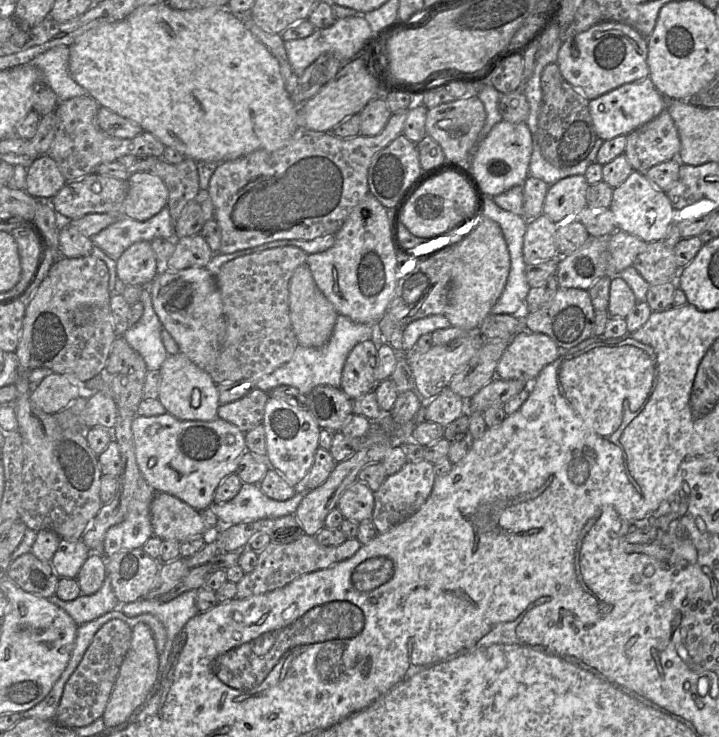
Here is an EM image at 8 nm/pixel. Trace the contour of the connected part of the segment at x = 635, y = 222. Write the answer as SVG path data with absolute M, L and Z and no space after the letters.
M633 171L618 187L613 189L609 209L614 215L617 229L635 235L649 243L663 240L674 219L678 217L666 192L656 188L645 173Z

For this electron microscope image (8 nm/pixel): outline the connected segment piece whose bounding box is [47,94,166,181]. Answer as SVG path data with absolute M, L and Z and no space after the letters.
M88 94L59 102L56 131L47 152L58 164L66 181L73 181L94 173L102 163L112 162L125 155L162 157L166 146L153 134L143 132L132 139L121 139L103 132L96 123L99 104Z

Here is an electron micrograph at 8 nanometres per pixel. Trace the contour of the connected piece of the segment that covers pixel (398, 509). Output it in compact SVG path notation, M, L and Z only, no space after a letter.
M424 459L418 462L407 462L398 472L387 476L374 492L372 522L377 533L390 530L417 512L431 494L435 478L433 464Z

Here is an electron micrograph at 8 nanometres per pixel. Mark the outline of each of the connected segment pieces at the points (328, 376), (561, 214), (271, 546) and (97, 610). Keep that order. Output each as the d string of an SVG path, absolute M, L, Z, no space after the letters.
M338 315L328 342L320 348L298 345L293 357L271 374L254 383L255 388L269 392L278 386L292 386L306 394L317 385L341 388L341 377L345 361L353 347L363 341L376 338L376 324L361 324L350 318Z
M584 175L569 176L550 185L542 213L556 225L578 219L579 213L587 206L588 187Z
M304 533L288 544L269 543L258 553L255 568L250 573L245 574L236 584L235 598L245 599L282 588L304 574L328 568L352 557L361 546L356 538L347 539L338 546L321 546L316 542L314 536L308 536Z
M108 575L104 579L102 587L93 595L81 594L72 601L63 601L54 594L47 599L64 610L78 626L119 607Z

